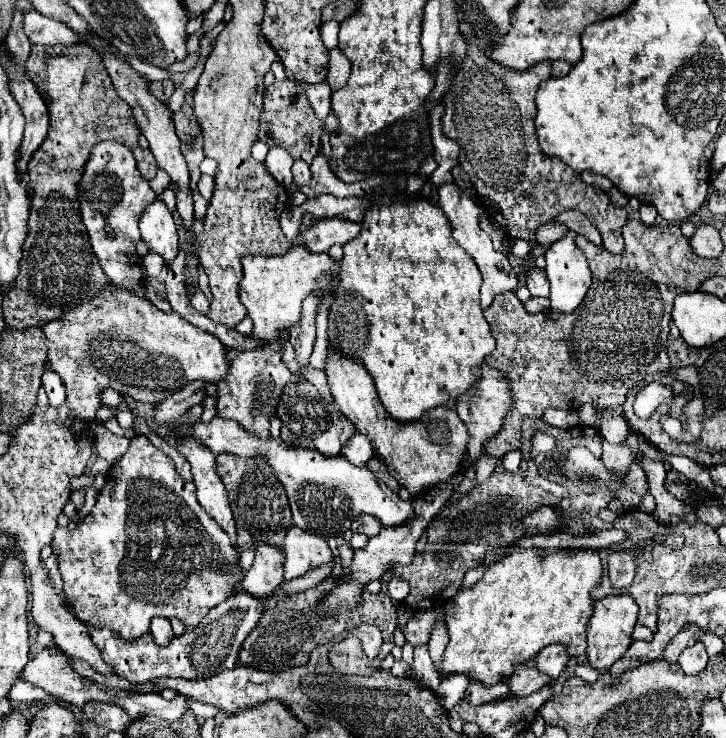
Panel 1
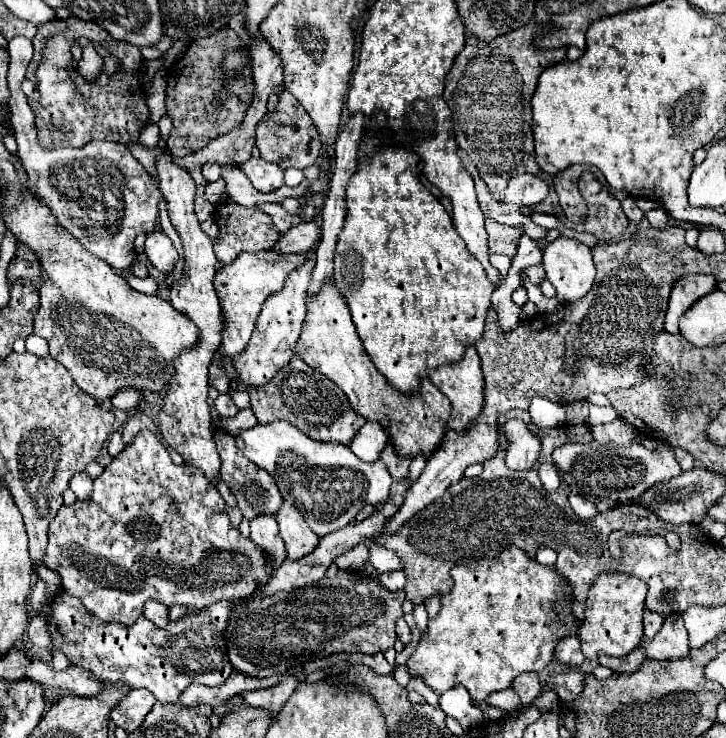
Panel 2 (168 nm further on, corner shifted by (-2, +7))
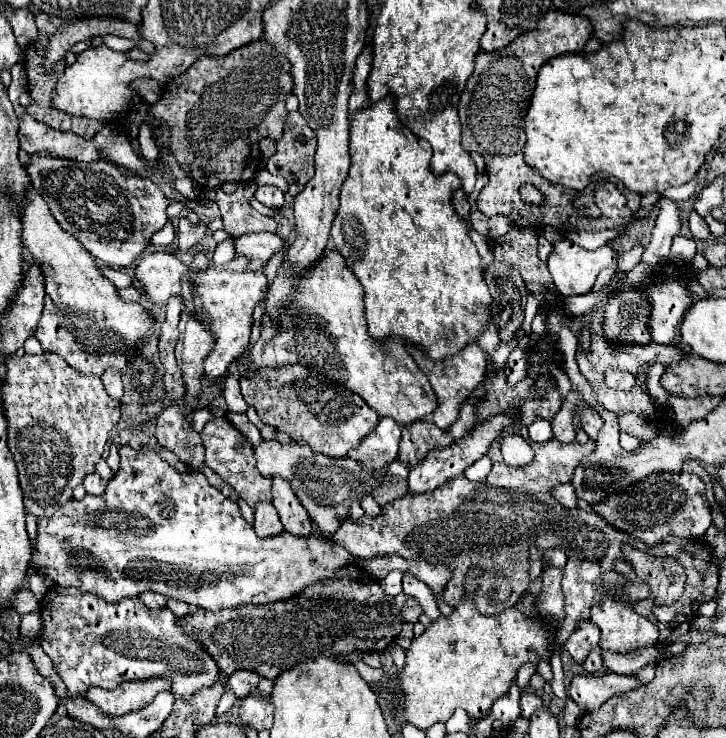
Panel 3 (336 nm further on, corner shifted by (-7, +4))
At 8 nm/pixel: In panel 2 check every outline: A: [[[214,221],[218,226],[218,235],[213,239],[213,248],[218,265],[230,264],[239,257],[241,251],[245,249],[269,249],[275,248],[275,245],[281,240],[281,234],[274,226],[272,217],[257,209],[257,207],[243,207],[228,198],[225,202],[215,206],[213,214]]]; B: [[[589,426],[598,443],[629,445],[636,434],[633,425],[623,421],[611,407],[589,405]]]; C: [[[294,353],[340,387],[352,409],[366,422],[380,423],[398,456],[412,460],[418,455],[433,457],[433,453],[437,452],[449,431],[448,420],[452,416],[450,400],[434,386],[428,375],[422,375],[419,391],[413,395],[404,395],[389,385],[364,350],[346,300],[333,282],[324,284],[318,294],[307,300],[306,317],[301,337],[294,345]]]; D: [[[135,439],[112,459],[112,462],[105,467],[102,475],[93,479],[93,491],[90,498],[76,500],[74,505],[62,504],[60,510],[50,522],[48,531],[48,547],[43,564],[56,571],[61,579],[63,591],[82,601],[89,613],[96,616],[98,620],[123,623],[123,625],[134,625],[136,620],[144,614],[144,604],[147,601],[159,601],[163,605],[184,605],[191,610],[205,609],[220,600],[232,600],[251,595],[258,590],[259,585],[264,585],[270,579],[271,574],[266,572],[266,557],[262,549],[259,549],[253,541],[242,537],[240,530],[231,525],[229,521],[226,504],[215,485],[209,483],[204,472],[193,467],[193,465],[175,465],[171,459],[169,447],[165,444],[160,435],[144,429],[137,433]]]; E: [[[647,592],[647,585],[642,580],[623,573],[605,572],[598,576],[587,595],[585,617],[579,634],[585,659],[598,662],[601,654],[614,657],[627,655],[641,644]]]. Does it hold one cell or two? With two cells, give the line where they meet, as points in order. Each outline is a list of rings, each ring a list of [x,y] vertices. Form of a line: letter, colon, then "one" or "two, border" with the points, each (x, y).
A: one
B: two, border (618, 418), (609, 422), (589, 424)
C: one
D: one
E: one

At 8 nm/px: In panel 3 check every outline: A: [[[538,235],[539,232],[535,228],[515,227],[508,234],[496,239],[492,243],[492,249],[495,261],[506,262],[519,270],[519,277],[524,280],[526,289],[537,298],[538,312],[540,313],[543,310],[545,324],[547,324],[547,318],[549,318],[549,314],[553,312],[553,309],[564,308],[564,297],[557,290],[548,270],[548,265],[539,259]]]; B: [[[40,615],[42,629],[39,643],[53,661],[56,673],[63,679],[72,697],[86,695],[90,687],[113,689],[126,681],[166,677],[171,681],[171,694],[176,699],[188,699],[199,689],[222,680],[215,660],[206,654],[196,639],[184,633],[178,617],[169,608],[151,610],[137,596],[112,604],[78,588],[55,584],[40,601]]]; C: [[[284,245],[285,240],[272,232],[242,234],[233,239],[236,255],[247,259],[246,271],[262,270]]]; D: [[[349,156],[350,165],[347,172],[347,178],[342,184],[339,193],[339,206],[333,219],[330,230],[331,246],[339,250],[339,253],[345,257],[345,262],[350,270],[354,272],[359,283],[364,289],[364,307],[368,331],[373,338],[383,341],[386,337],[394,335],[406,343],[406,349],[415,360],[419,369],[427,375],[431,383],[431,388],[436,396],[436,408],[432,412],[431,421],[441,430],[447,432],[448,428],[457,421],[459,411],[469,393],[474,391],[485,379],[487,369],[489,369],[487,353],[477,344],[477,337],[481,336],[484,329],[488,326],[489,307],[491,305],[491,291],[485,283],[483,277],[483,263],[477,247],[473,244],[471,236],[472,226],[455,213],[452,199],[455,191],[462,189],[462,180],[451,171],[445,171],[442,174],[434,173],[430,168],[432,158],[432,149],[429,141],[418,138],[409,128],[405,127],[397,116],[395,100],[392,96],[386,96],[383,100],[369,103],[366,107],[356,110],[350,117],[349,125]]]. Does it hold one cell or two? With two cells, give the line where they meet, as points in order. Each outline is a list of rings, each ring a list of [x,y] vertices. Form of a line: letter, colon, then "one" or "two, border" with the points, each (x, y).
A: one
B: one
C: one
D: two, border (475, 341), (469, 341), (457, 352), (441, 358), (432, 358), (420, 347), (406, 343)

